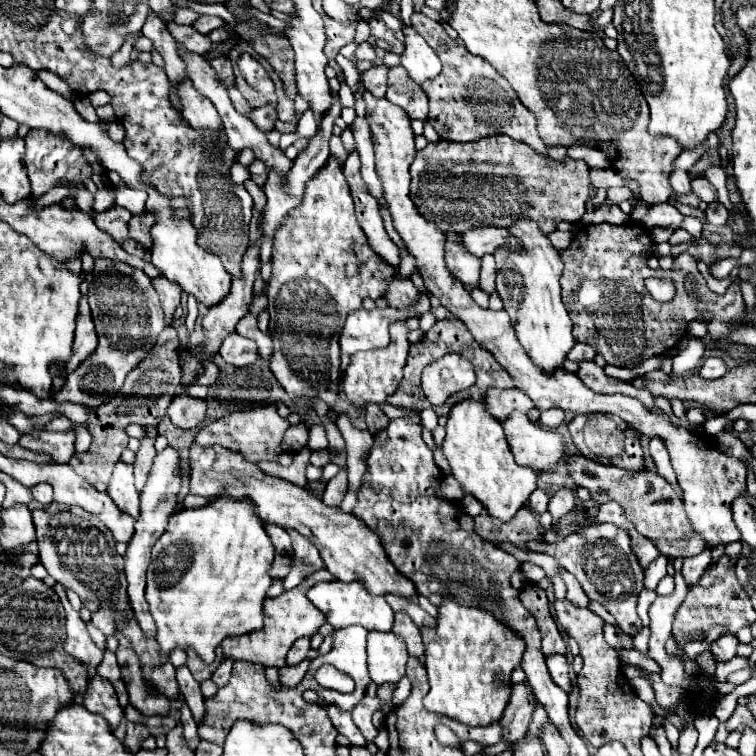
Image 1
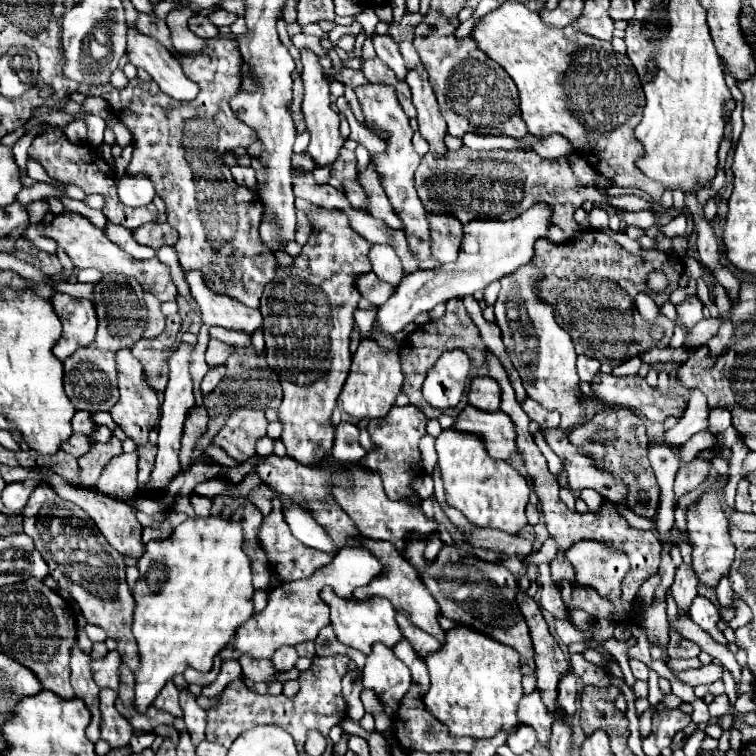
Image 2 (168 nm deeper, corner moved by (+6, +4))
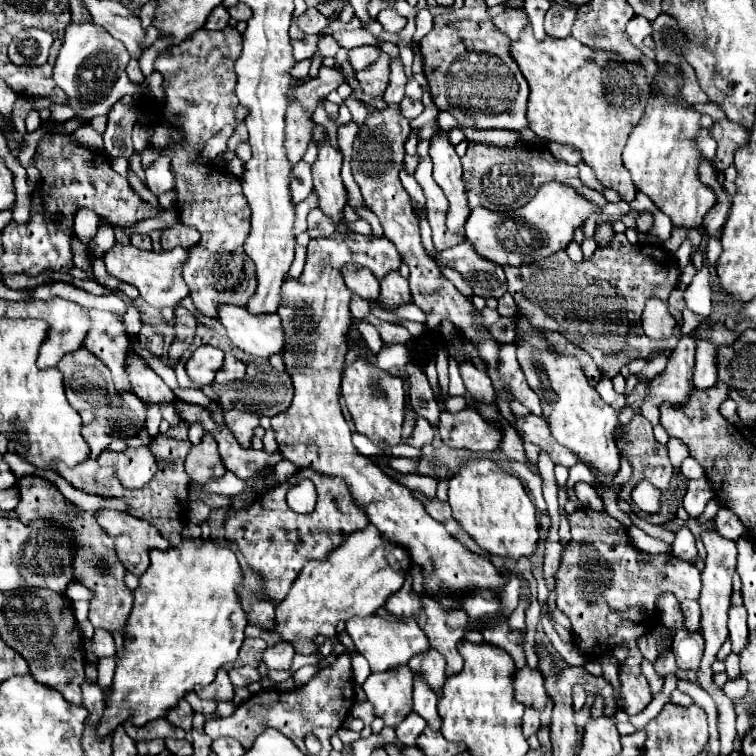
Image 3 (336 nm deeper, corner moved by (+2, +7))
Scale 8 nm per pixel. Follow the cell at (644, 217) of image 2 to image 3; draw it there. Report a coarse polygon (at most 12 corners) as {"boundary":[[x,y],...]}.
{"boundary":[[560,181],[512,213],[472,209],[466,239],[498,265],[566,249],[592,215],[618,221]]}

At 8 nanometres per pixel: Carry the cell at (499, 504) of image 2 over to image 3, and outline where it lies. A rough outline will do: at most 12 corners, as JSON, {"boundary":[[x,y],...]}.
{"boundary":[[494,461],[450,479],[452,517],[488,555],[536,555],[536,507]]}

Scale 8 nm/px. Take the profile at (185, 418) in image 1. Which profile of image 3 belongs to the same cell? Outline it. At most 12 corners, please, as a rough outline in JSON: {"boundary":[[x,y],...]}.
{"boundary":[[212,435],[192,447],[186,473],[196,483],[226,473]]}

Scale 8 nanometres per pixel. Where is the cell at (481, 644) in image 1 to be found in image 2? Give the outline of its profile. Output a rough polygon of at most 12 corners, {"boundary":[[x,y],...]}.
{"boundary":[[460,628],[426,656],[450,736],[518,726],[520,656]]}

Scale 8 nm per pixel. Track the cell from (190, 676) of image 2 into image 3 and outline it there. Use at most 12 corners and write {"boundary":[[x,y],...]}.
{"boundary":[[226,669],[216,673],[212,685],[198,687],[200,699],[232,701],[234,685]]}

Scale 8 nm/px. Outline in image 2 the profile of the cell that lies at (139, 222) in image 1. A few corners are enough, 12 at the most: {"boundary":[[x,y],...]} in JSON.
{"boundary":[[142,224],[132,230],[138,244],[174,246],[178,232],[170,224]]}

